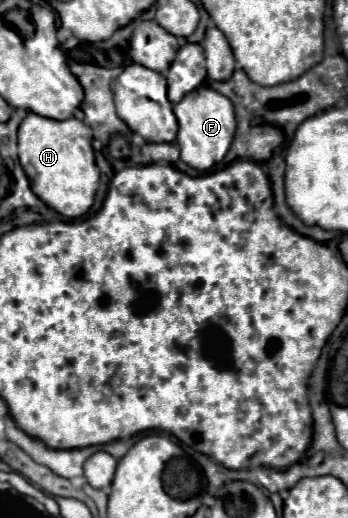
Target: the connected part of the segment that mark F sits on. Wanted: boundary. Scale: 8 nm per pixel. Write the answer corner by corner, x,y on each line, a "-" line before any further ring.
200,85
194,91
190,91
180,103
174,105
174,115
180,125
176,143
180,147
180,159
184,163
198,171
206,171
224,159
236,133
234,105
226,95
214,91
208,85

